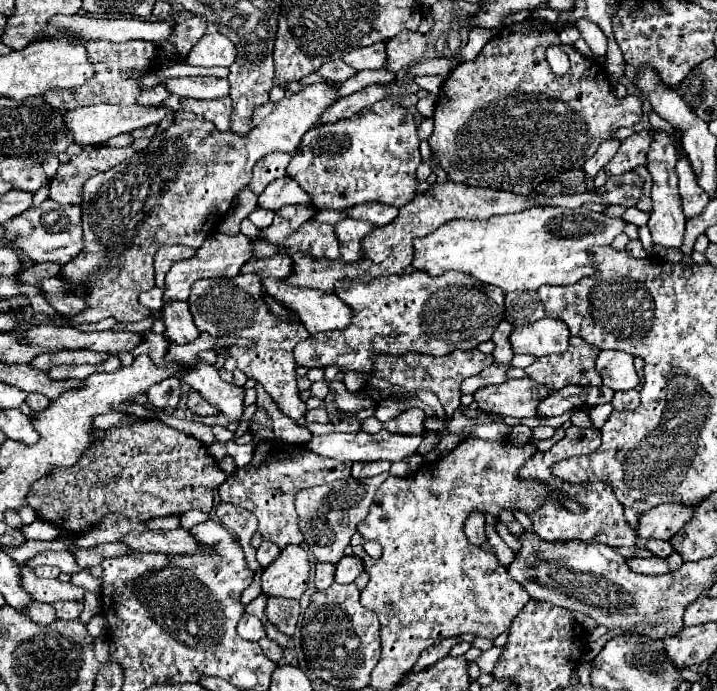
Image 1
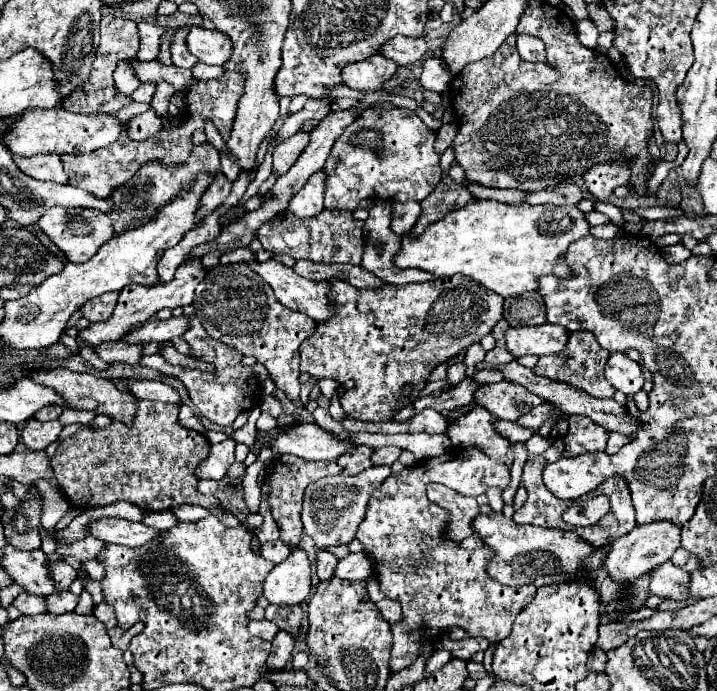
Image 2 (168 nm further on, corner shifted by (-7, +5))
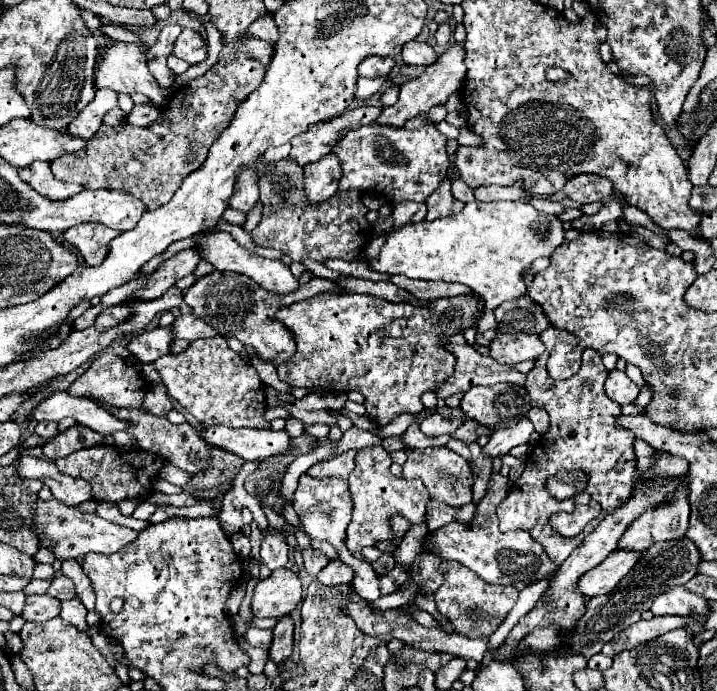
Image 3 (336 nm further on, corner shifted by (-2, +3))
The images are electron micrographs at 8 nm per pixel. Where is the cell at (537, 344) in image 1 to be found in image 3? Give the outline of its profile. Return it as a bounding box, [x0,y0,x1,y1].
[491,334,545,364]

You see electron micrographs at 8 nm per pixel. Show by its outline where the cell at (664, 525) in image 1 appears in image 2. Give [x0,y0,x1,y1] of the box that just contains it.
[604,522,680,582]

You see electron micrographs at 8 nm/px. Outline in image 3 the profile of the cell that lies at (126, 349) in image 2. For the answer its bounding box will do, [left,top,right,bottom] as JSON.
[127,328,171,364]

